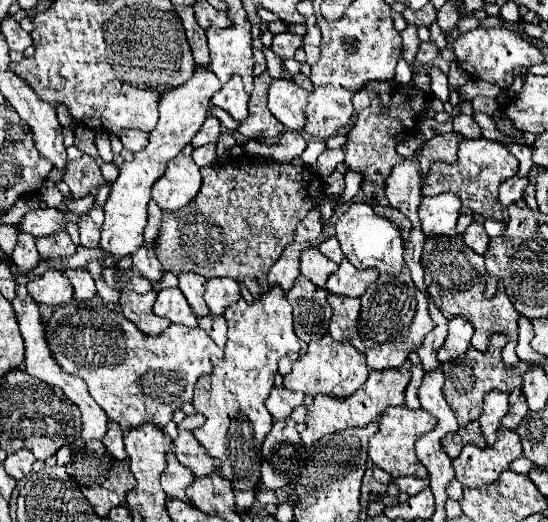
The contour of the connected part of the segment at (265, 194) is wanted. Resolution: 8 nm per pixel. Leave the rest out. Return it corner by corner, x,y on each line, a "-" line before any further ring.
249,159
249,163
247,161
233,161
233,163
225,163
225,165
221,165
221,167
217,167
217,169
213,169
213,167
203,167
201,169
201,175
203,175
203,187
201,187
201,191
197,193
197,197
191,201
191,203
187,203
183,209
179,209
179,211
163,211
163,215
161,215
161,231
159,231
159,241
155,241
155,245
151,245
153,247
153,251
155,251
155,255
159,257
159,261
161,263
165,263
165,271
171,271
171,273
175,273
175,275
181,275
181,273
197,273
197,275
203,275
205,279
213,279
213,277
233,277
233,279
237,279
237,281
241,281
241,283
245,283
245,285
251,285
251,295
255,297
255,299
259,299
267,289
269,289
269,285
267,285
267,273
269,273
269,269
271,269
271,265
281,257
281,253
283,253
283,249
293,241
293,231
295,231
295,227
301,223
301,219
313,209
313,205
317,203
317,197
315,197
315,193
317,193
317,189
319,189
319,179
317,177
313,177
313,173
305,167
305,163
301,161
301,159
295,159
293,163
277,163
277,161
269,161
269,159
259,159
259,161
251,161

